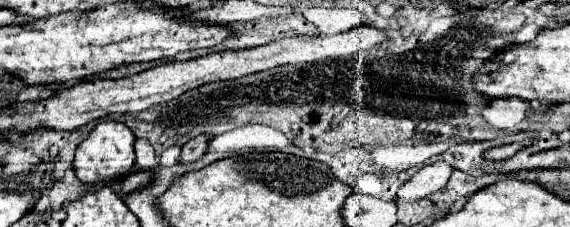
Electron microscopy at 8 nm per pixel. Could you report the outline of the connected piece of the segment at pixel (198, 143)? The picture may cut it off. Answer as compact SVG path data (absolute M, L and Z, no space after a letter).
M200 134L196 138L190 138L190 142L182 146L182 154L180 154L178 162L180 164L186 164L186 162L198 160L206 152L208 144L210 144L210 136L206 136L206 134Z

